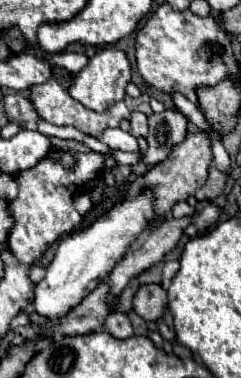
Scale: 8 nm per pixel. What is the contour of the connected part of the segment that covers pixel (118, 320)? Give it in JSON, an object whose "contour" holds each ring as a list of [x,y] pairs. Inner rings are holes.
{"contour":[[[111,311],[105,319],[105,331],[109,331],[113,337],[117,339],[127,339],[133,335],[133,327],[131,327],[131,321],[125,313],[119,313],[119,311]]]}

